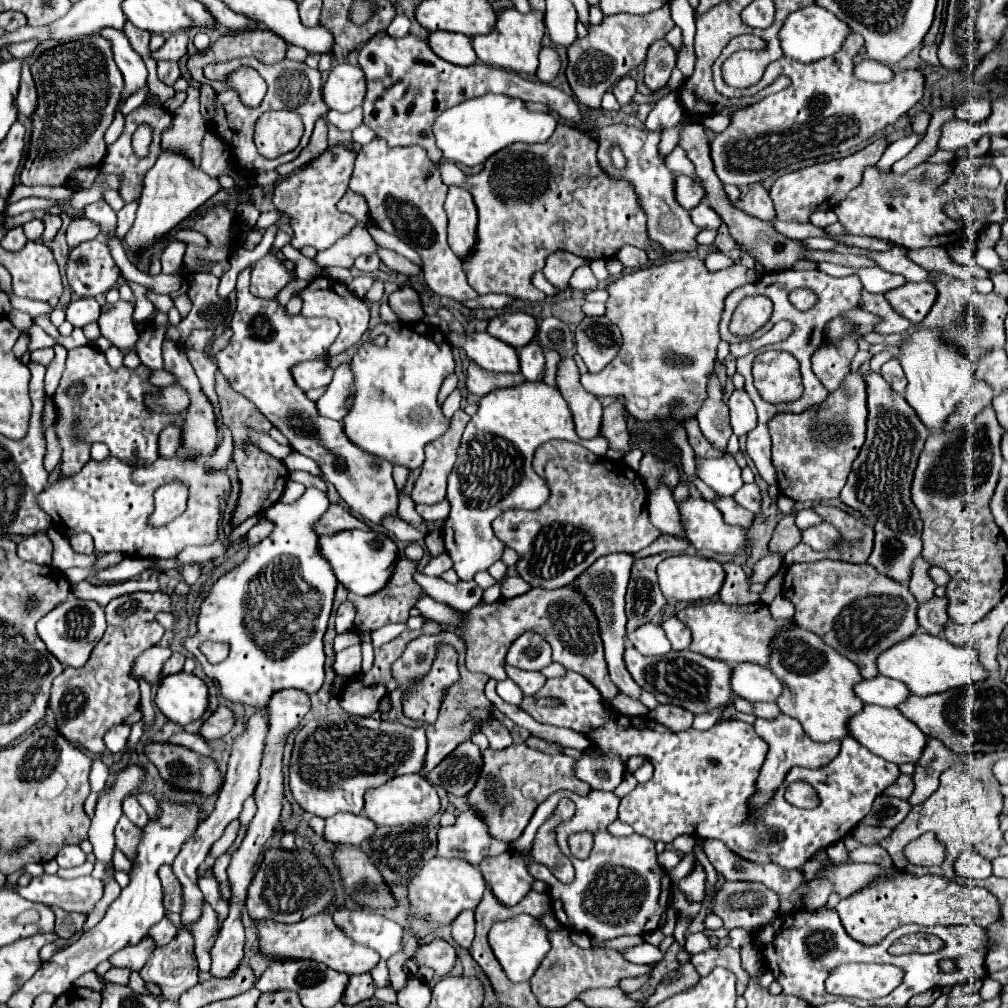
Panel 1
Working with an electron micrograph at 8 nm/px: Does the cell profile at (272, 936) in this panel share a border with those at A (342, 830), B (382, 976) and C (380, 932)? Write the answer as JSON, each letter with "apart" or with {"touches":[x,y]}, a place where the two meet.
{"A":"apart","B":{"touches":[374,966]},"C":{"touches":[354,939]}}

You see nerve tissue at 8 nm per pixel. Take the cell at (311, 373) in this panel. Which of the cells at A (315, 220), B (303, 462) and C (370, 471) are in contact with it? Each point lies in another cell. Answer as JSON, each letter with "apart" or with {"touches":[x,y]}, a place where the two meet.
{"A":"apart","B":"apart","C":{"touches":[292,376]}}

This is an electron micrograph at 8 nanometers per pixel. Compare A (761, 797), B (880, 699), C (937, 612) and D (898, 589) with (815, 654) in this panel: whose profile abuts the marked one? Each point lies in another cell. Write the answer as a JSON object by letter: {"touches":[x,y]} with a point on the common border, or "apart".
{"A":{"touches":[806,732]},"B":{"touches":[856,694]},"C":"apart","D":{"touches":[831,647]}}

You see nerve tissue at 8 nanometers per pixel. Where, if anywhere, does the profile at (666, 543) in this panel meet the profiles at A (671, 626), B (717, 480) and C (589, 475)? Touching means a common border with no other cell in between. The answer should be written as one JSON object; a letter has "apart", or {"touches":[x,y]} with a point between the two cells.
{"A":"apart","B":"apart","C":{"touches":[649,545]}}

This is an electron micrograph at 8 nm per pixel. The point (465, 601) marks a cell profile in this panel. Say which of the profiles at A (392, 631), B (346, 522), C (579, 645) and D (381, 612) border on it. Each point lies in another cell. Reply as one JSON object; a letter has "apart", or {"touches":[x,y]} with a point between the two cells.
{"A":"apart","B":"apart","C":{"touches":[439,601]},"D":{"touches":[419,583]}}

